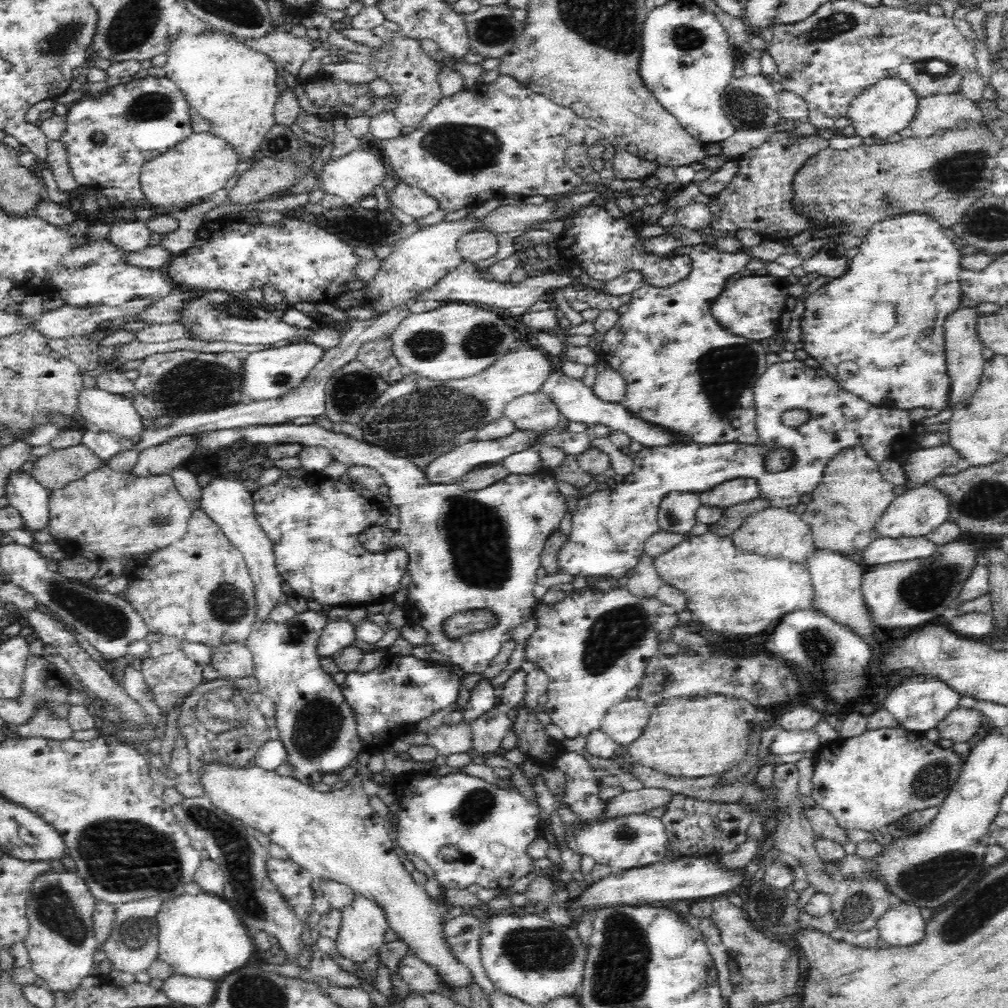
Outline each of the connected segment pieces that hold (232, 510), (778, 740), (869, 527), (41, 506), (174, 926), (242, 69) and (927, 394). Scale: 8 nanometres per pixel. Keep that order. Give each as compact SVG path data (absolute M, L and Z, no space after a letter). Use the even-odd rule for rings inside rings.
M215 477L208 488L204 488L201 496L200 509L204 511L222 532L238 547L244 555L255 588L255 624L268 621L271 610L278 606L282 590L282 578L275 569L275 556L272 541L265 535L256 517L253 517L254 500L241 480L226 477Z
M781 729L768 750L774 754L794 754L794 752L815 752L822 745L815 731Z
M860 445L836 454L826 465L824 476L811 493L812 500L808 502L804 514L801 515L803 521L812 529L815 546L840 551L847 555L863 554L868 544L872 544L877 539L877 534L873 532L875 522L896 498L892 491L894 487L891 482L884 479L878 470L877 462L868 458Z
M18 469L8 476L5 493L9 505L20 512L24 529L31 533L47 529L51 491L38 484L28 472Z
M202 891L197 896L185 893L169 898L160 908L157 920L157 958L172 966L176 974L219 982L257 957L251 931L221 896Z
M222 32L179 37L172 42L163 66L165 76L178 87L188 106L209 123L207 131L234 149L238 163L256 156L256 150L275 125L273 112L278 96L274 60L250 50L241 40Z
M900 214L898 218L890 217L888 220L876 224L876 228L872 228L870 234L862 240L864 242L860 244L857 255L851 259L848 272L842 278L830 280L806 298L805 310L800 322L803 349L808 353L807 356L814 358L820 364L820 369L826 371L834 381L838 382L838 385L844 391L854 394L857 398L868 402L872 406L891 407L908 412L914 410L914 408L938 410L938 412L949 409L951 381L947 373L943 324L945 316L956 307L962 305L962 300L960 299L962 298L962 292L959 280L957 280L957 272L962 269L960 266L961 252L952 241L950 231L943 230L935 220L926 218L924 214L904 214L904 216ZM884 306L888 306L888 310L892 310L892 316L890 314L882 314ZM886 320L894 320L888 330L886 330Z

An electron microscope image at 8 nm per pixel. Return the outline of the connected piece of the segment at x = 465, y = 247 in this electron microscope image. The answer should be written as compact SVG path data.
M488 230L466 233L458 241L457 251L461 254L462 260L480 262L494 257L498 252L496 238L496 234Z

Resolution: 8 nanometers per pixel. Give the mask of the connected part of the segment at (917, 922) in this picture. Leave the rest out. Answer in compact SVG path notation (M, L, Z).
M895 901L888 910L878 918L876 929L879 938L890 946L908 946L918 942L924 936L927 920L924 920L918 907Z

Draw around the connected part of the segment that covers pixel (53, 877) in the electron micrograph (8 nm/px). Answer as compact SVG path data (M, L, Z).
M50 870L40 874L30 884L30 894L26 899L26 914L29 928L23 938L30 960L30 967L38 978L44 979L45 985L53 992L72 991L80 986L81 982L89 976L94 977L94 954L100 949L99 942L95 939L93 915L98 900L94 898L88 889L84 878L70 870Z

